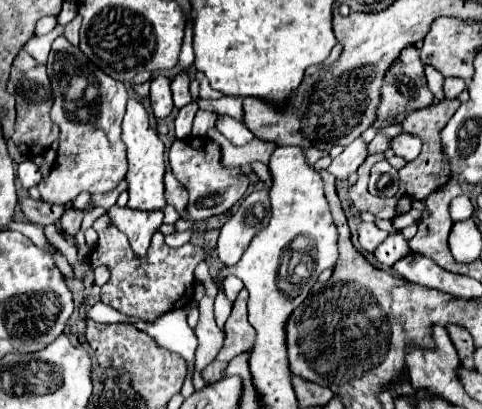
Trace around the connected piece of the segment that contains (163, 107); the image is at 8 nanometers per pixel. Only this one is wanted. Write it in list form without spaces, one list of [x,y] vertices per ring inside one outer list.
[[[153,76],[151,80],[151,108],[157,118],[167,118],[173,112],[173,100],[169,90],[169,78],[167,76]]]

